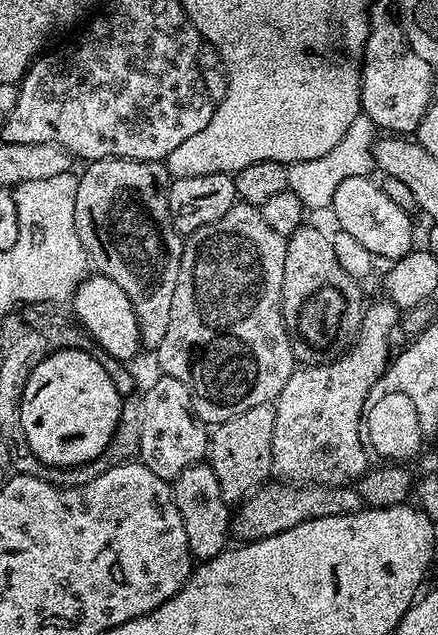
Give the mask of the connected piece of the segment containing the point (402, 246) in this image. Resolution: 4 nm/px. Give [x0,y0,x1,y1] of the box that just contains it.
[331,176,414,262]

